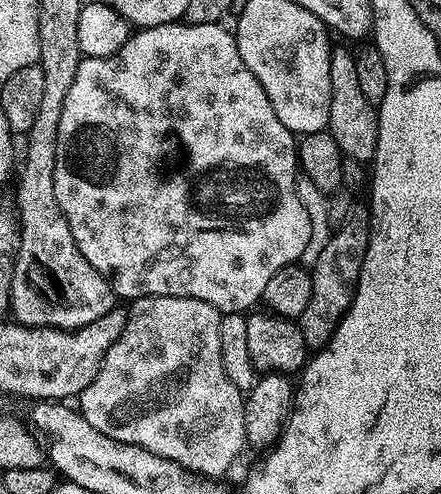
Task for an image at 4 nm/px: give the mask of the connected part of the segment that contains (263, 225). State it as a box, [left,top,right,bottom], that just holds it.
[55,23,311,314]

